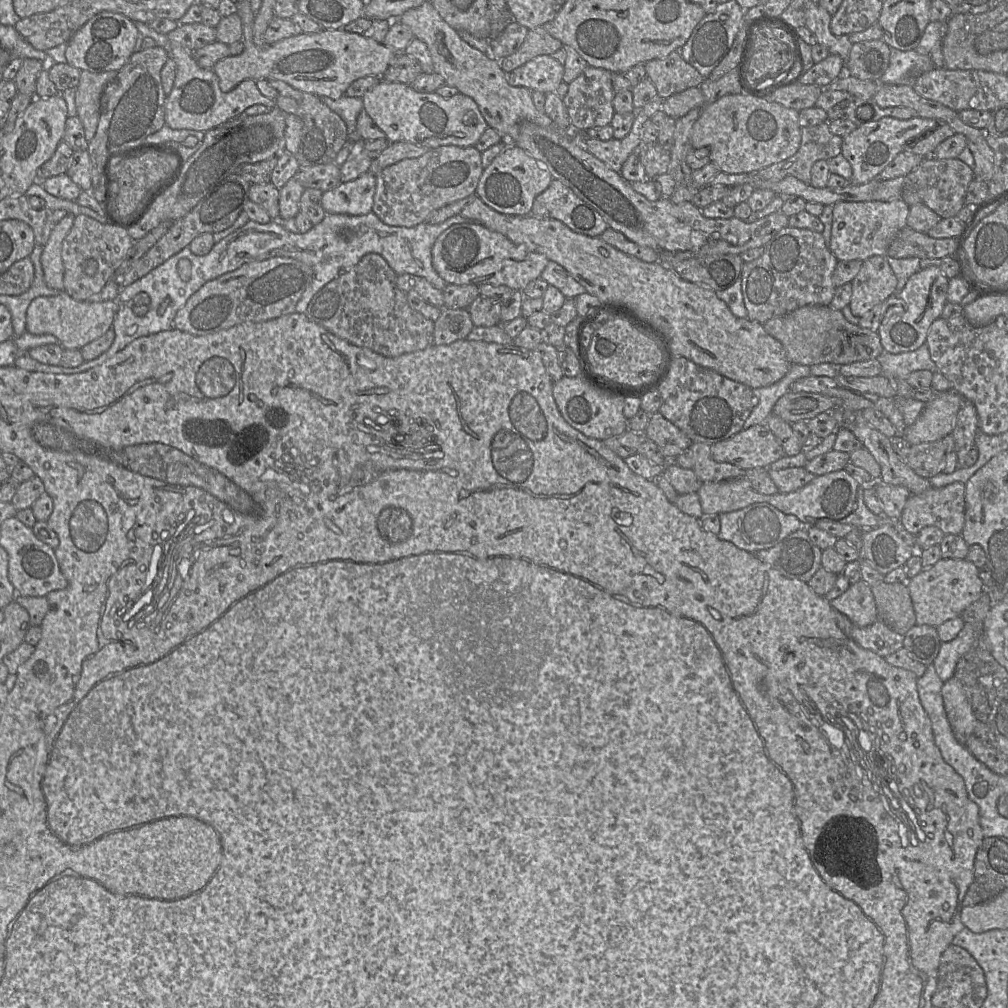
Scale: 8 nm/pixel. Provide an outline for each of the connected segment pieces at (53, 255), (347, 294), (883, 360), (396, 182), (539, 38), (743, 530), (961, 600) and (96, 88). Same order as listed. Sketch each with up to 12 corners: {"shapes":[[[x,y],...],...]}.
{"shapes":[[[67,213],[43,246],[45,283],[64,290],[63,240],[74,215]],[[381,255],[319,290],[305,315],[386,357],[434,345]],[[926,342],[898,354],[883,351],[877,358],[881,375],[906,380],[918,370],[937,372]],[[475,146],[429,149],[376,175],[372,211],[414,227],[475,195]],[[544,27],[528,31],[515,53],[500,60],[508,73],[537,56],[552,55],[561,41]],[[766,502],[719,514],[717,536],[753,554],[803,527]],[[940,559],[906,586],[916,624],[959,617],[985,590],[966,559]],[[82,70],[75,104],[85,138],[95,136],[101,95],[118,71]]]}

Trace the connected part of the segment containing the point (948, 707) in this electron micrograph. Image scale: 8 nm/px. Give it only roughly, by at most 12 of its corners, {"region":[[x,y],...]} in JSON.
{"region":[[952,677],[941,690],[955,738],[974,735],[976,717],[960,682]]}

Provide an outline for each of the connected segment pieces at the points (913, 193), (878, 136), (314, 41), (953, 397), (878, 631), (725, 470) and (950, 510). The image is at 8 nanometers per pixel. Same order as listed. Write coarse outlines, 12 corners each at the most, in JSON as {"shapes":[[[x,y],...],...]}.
{"shapes":[[[926,157],[905,176],[901,198],[941,218],[965,206],[973,169]],[[883,117],[842,141],[849,183],[875,179],[935,119]],[[345,29],[246,41],[213,70],[223,92],[280,80],[334,100],[396,53]],[[953,390],[925,403],[903,437],[921,444],[950,435],[969,401]],[[881,619],[853,626],[850,638],[881,657],[903,647],[898,634]],[[693,443],[693,471],[703,483],[744,476],[739,467],[717,462],[711,445]],[[965,484],[910,495],[900,522],[915,536],[926,526],[961,535]]]}

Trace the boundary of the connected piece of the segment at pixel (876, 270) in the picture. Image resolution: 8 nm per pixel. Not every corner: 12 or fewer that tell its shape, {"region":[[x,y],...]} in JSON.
{"region":[[885,256],[863,261],[849,307],[860,318],[895,292]]}

